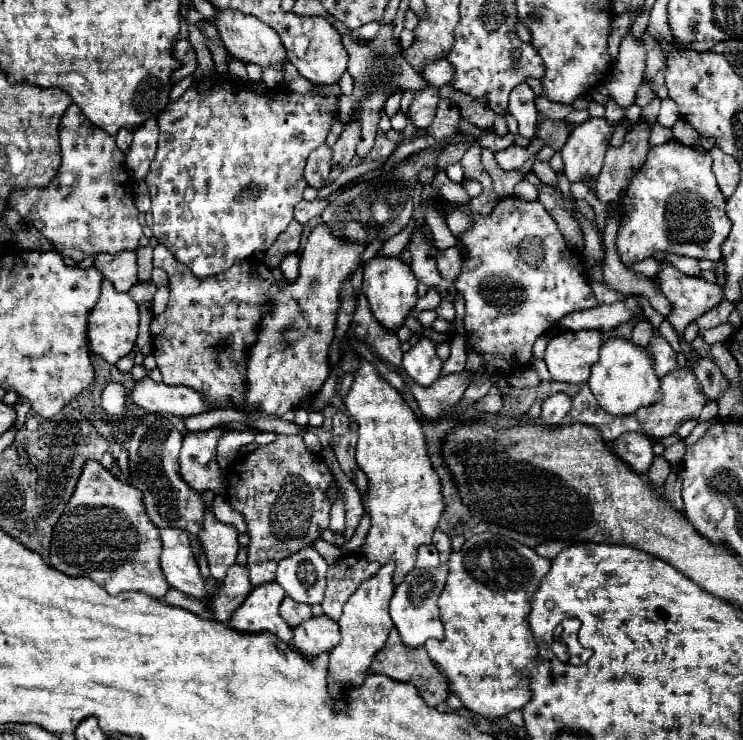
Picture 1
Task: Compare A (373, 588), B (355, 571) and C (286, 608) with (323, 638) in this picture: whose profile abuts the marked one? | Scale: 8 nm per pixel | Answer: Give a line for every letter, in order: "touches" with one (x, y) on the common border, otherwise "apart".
A: touches (340, 637)
B: touches (330, 617)
C: touches (303, 620)

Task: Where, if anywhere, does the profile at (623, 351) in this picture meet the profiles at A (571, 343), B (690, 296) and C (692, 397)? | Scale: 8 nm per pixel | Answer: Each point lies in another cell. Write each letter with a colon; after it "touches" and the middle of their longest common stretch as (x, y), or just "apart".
A: touches (595, 363)
B: apart
C: touches (654, 402)

